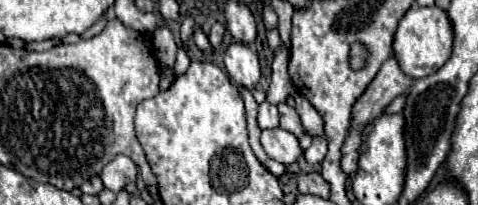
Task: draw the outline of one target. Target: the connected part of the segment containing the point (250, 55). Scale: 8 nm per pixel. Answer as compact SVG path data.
M231 43L225 53L225 71L235 85L253 89L261 79L257 53L243 43Z

